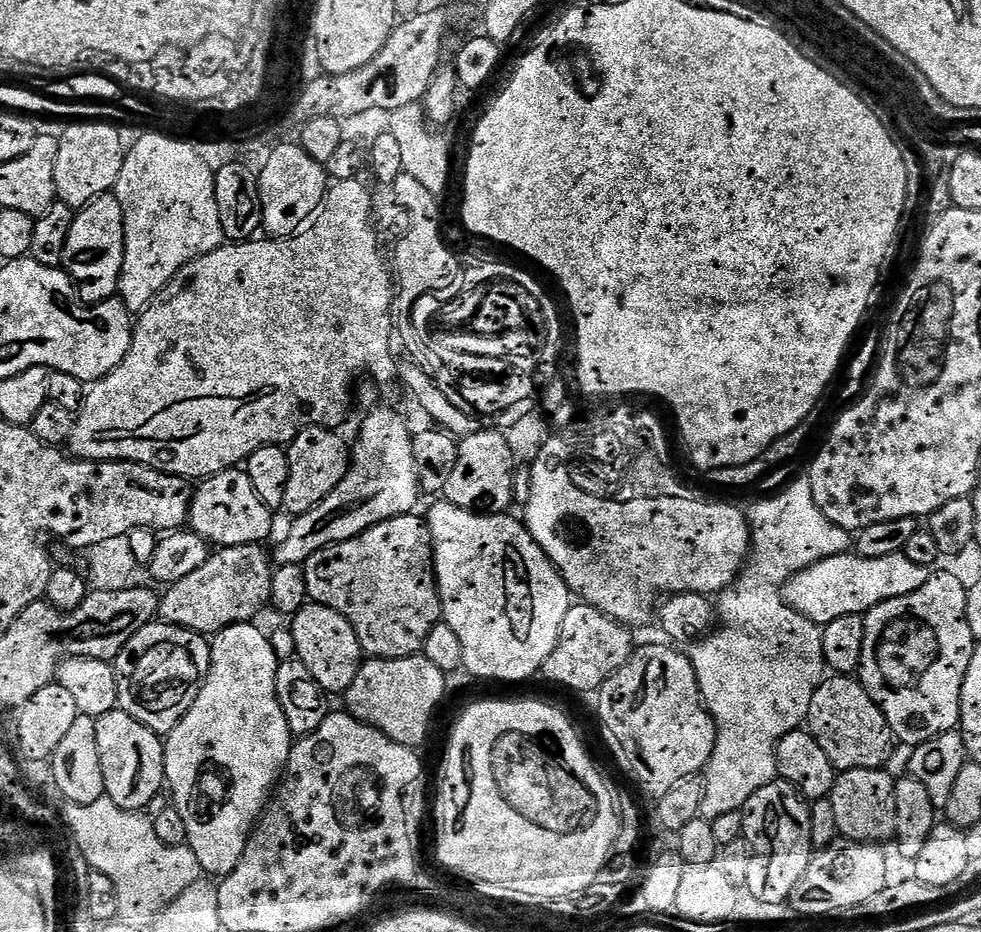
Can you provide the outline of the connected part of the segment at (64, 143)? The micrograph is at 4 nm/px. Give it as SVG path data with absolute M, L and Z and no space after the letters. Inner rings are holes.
M85 120L83 122L72 122L65 132L59 133L58 163L54 165L54 186L56 187L56 198L59 203L74 209L81 209L94 198L111 193L118 182L118 174L122 174L122 162L126 155L126 143L120 137L121 129L112 122L97 122Z

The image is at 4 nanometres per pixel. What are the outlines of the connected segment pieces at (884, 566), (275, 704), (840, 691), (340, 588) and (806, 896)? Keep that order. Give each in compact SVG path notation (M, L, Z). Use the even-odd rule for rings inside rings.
M849 550L801 570L787 585L786 596L792 607L823 626L834 622L834 618L866 614L884 600L914 594L914 590L926 586L929 575L929 568L910 562L903 552L884 558L868 558Z
M252 622L231 624L211 637L212 661L208 675L190 710L164 740L164 778L171 803L186 821L186 844L194 850L201 873L212 878L229 876L234 866L242 862L248 838L284 775L294 743L276 693L278 661L271 639L254 625Z
M848 674L829 675L817 686L810 701L806 728L818 742L818 746L822 746L822 750L826 750L826 758L830 758L837 773L859 768L884 768L887 760L892 756L892 744L894 745L892 727L886 722L882 710L874 702L874 698L870 698L870 694L866 694L859 679Z
M416 515L395 516L389 520L384 520L381 524L374 525L370 530L366 530L346 542L338 542L318 550L303 564L309 601L314 604L321 604L322 606L330 606L330 610L338 610L338 614L342 614L342 618L346 618L346 622L350 622L350 626L354 626L354 634L358 634L358 642L365 657L373 660L401 660L407 656L423 653L424 643L430 634L430 630L435 624L441 623L442 620L440 591L436 588L436 565L433 559L432 530L428 527L423 515Z
M837 838L832 844L813 851L806 874L794 886L790 907L800 916L832 916L835 912L859 910L862 902L882 894L889 887L888 856L876 842Z

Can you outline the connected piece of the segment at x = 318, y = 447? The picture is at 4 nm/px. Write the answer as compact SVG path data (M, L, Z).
M328 426L304 428L292 439L286 448L290 462L290 482L286 482L286 498L283 511L289 512L289 517L295 518L306 514L318 502L322 502L342 482L348 473L350 463L350 448L342 437Z

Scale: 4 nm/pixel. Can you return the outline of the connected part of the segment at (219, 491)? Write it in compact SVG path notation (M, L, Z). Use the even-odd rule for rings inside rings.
M230 468L227 472L207 477L201 484L204 485L192 494L191 531L220 548L265 543L264 539L272 532L274 512L265 506L262 498L258 498L258 490L254 490L254 482L250 482L247 471Z

